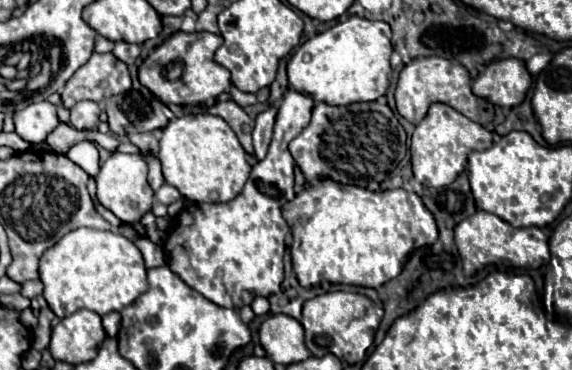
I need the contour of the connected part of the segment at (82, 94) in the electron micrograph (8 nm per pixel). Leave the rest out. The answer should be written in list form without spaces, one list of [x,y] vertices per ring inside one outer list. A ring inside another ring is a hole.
[[[94,52],[90,60],[80,66],[62,90],[62,104],[72,108],[78,100],[106,100],[118,92],[130,90],[130,72],[122,60],[112,52]]]

